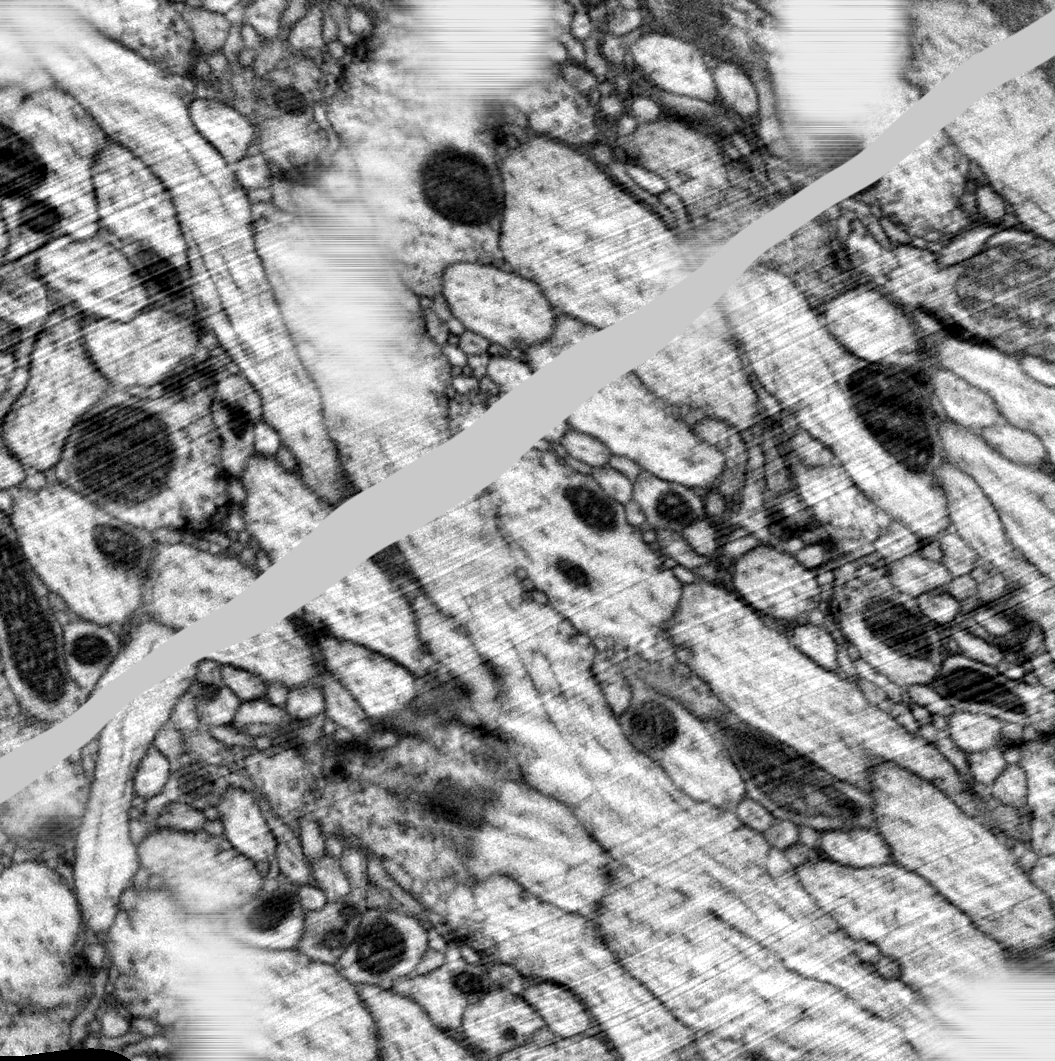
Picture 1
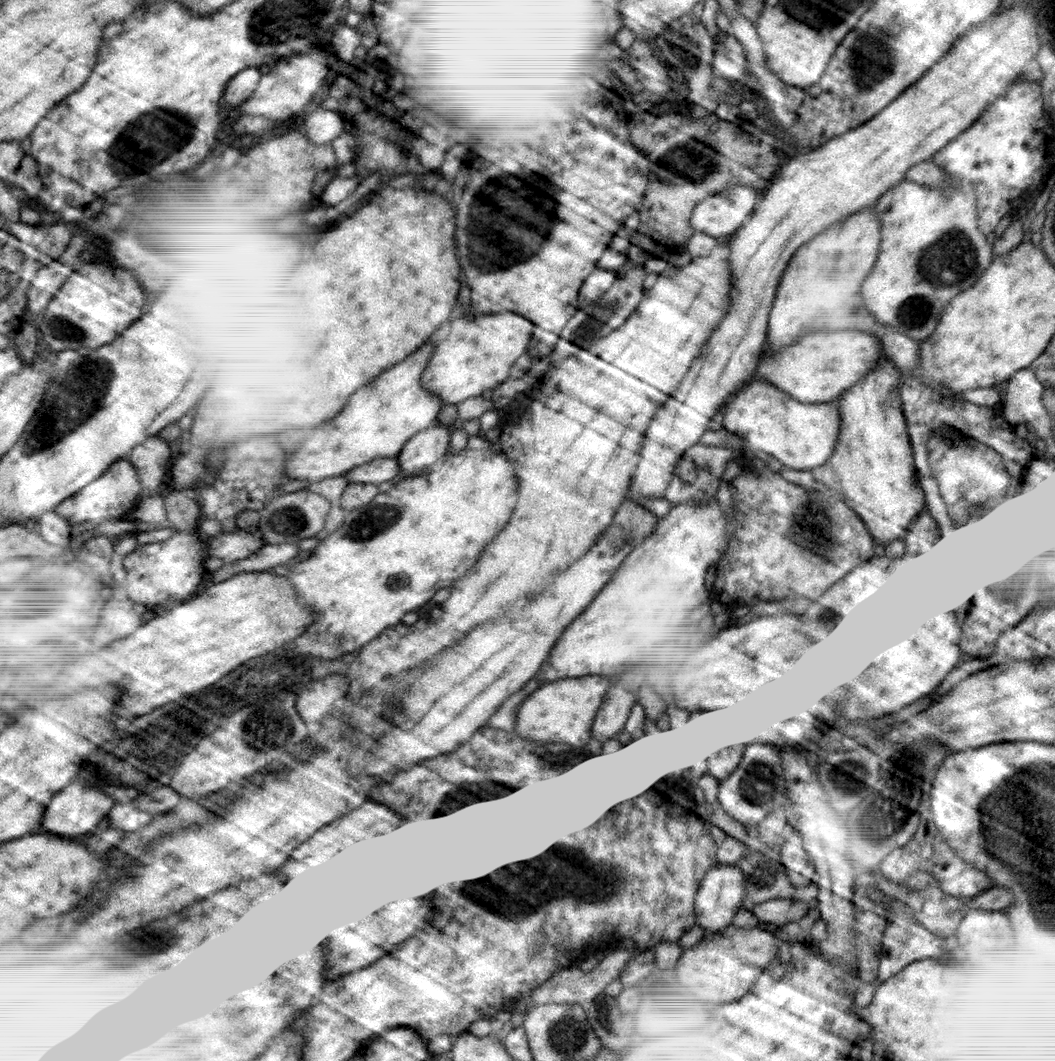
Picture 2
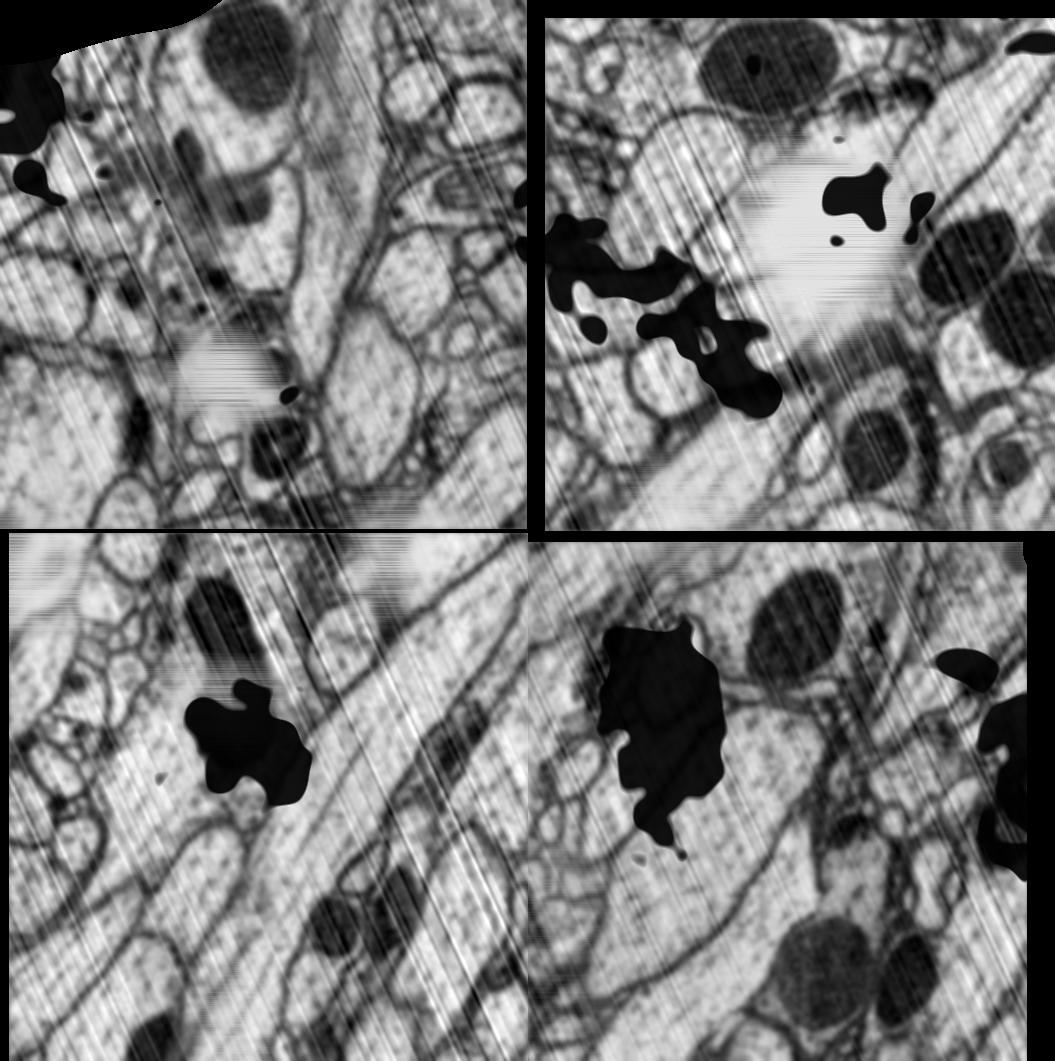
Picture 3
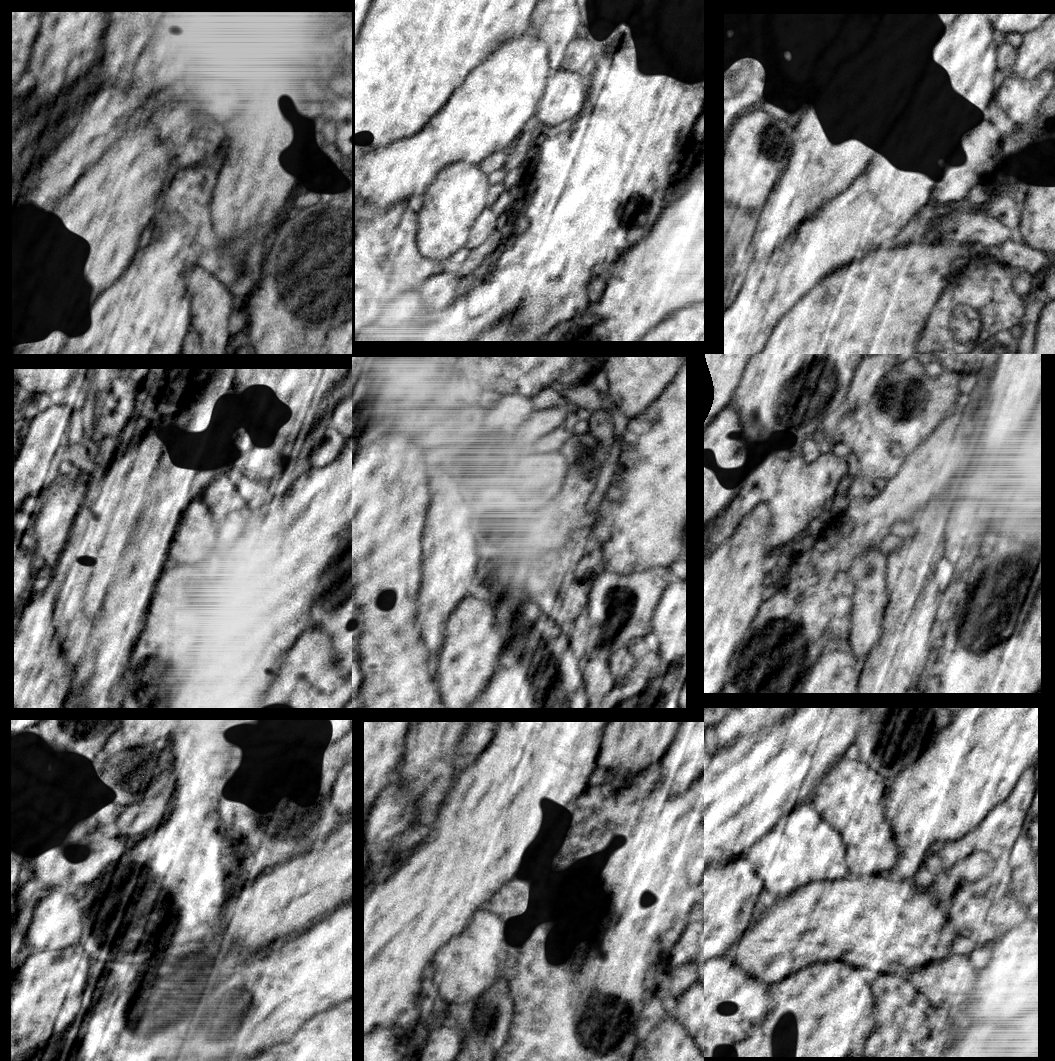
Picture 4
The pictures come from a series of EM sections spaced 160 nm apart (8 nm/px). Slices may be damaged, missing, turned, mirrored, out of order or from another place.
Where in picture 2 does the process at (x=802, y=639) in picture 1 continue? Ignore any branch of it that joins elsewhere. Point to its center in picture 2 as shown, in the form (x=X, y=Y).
(x=116, y=621)

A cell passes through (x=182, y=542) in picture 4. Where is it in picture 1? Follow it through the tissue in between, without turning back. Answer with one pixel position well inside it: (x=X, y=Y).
(x=859, y=848)

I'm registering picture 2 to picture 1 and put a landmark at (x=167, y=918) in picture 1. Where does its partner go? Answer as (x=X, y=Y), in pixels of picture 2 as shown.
(x=783, y=1012)

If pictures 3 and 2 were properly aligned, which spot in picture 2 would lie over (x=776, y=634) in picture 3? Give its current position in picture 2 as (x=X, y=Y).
(x=512, y=235)

